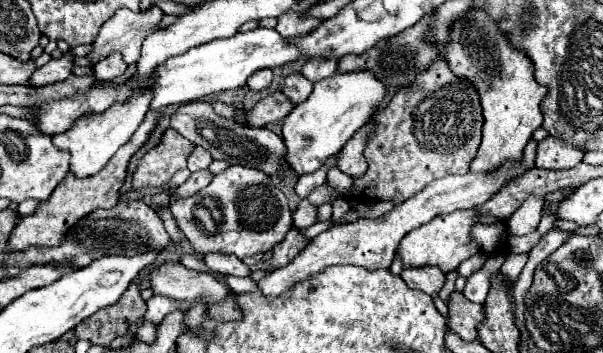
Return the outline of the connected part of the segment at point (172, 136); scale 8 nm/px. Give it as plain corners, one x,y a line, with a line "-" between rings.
168,128
162,134
158,146
146,152
140,164
134,170
132,186
162,186
166,184
174,172
186,168
186,158
192,152
192,144
180,136
174,128

